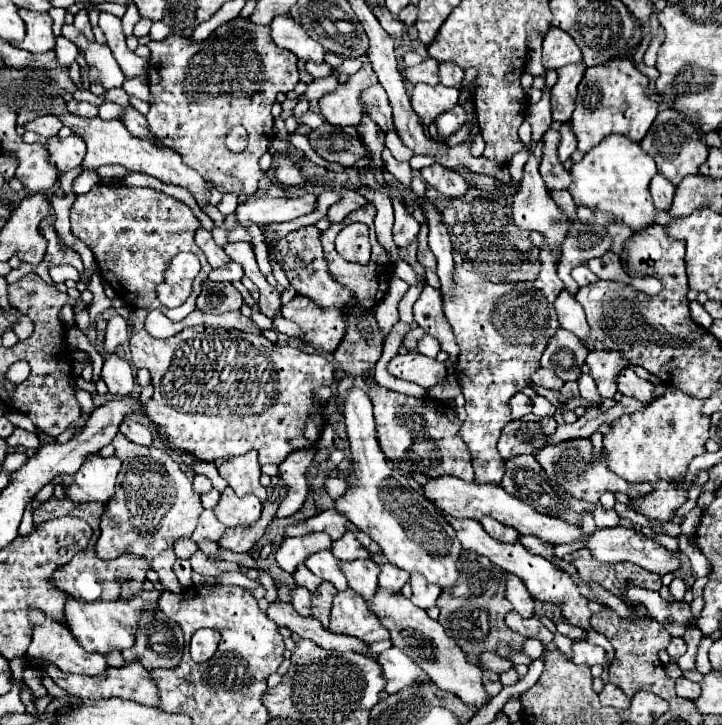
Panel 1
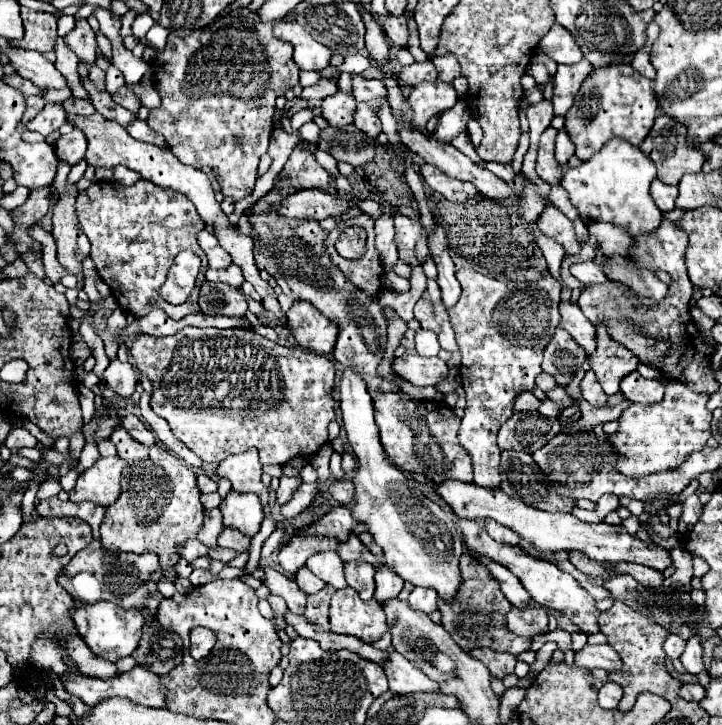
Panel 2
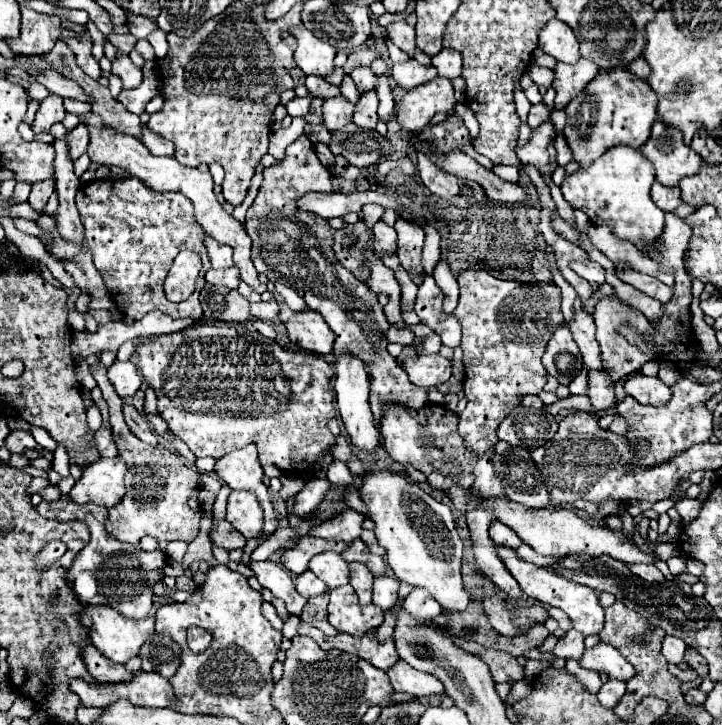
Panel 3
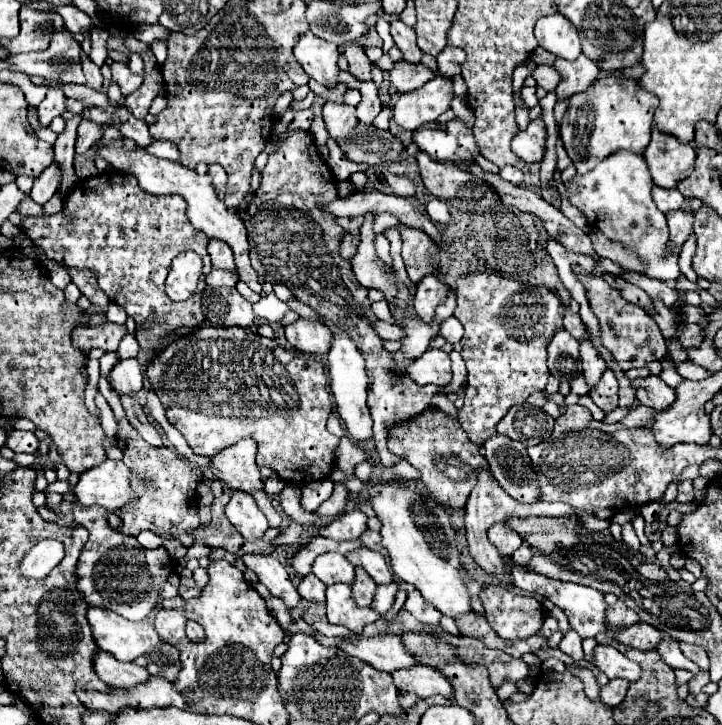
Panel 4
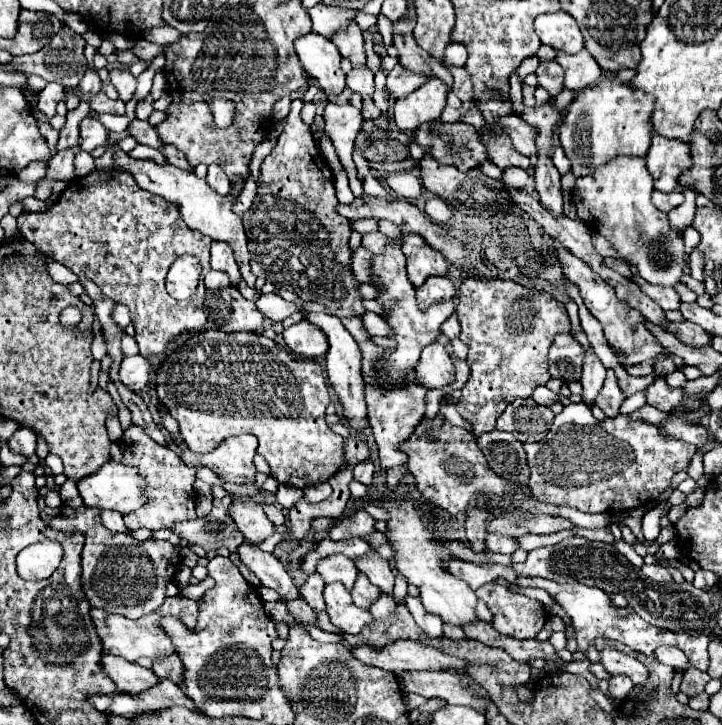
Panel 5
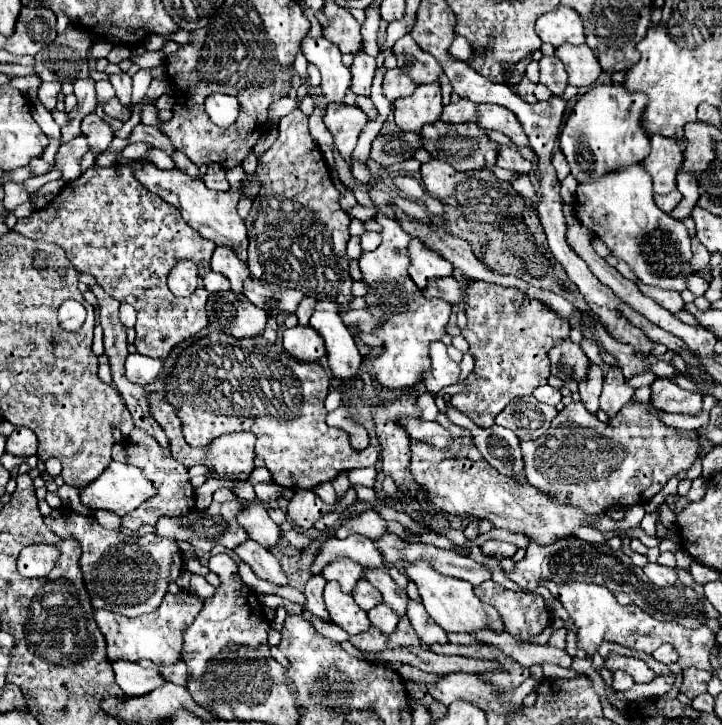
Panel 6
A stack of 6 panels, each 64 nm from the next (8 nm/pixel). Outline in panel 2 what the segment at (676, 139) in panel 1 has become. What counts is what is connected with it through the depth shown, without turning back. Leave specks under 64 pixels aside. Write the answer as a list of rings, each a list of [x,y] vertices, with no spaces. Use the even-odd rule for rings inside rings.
[[[660,114],[646,136],[646,140],[640,144],[640,150],[656,164],[658,178],[664,180],[664,184],[678,184],[684,174],[694,174],[702,170],[704,164],[704,152],[700,148],[686,144],[686,128],[684,124],[676,124],[676,120]]]

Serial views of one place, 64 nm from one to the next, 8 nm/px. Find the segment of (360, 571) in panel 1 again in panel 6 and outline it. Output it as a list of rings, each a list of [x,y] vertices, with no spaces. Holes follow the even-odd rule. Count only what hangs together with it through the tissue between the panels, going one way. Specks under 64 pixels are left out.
[[[360,578],[360,584],[356,584],[352,596],[354,596],[356,604],[358,604],[362,610],[366,610],[366,612],[368,612],[370,608],[374,608],[378,602],[382,602],[380,592],[378,592],[366,578]]]

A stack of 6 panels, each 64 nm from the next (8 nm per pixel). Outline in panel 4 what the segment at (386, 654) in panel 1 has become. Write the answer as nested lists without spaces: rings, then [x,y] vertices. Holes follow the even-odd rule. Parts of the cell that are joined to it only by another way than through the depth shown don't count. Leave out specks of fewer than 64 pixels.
[[[428,666],[400,668],[400,672],[392,672],[392,680],[400,692],[414,692],[420,698],[430,698],[434,694],[452,698],[452,686],[448,684],[448,678],[440,676],[440,672]]]

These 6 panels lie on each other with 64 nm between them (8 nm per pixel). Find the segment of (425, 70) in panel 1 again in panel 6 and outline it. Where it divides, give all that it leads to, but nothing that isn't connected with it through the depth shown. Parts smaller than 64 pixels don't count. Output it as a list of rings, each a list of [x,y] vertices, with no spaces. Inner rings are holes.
[[[394,68],[394,70],[388,70],[384,74],[384,96],[394,102],[396,98],[402,98],[402,96],[408,96],[416,90],[416,82],[410,80],[410,76],[404,76],[404,72],[400,72],[400,68]]]

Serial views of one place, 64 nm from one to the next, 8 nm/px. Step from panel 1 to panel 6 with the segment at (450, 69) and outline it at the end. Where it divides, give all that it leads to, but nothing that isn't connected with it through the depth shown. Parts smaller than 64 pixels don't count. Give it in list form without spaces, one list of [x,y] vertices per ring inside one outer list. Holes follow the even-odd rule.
[[[456,36],[448,52],[450,52],[456,60],[460,60],[460,62],[468,62],[468,60],[470,60],[470,56],[472,56],[472,46],[470,46],[470,42],[468,42],[466,38]]]

